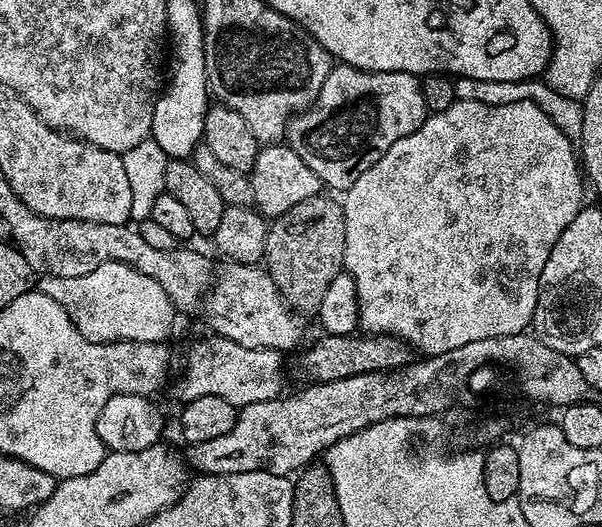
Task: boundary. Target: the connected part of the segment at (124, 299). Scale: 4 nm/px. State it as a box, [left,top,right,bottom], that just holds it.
[39,262,173,343]

